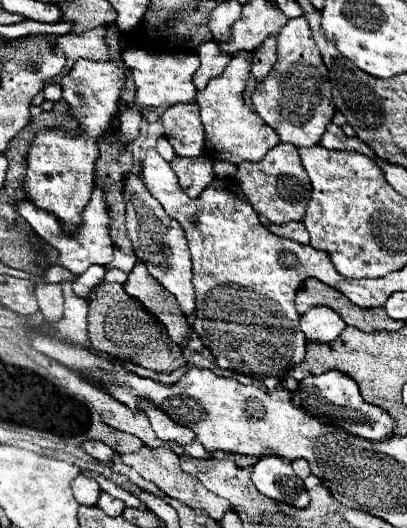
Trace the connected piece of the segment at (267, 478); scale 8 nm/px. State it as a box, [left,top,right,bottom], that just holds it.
[251,457,309,509]

